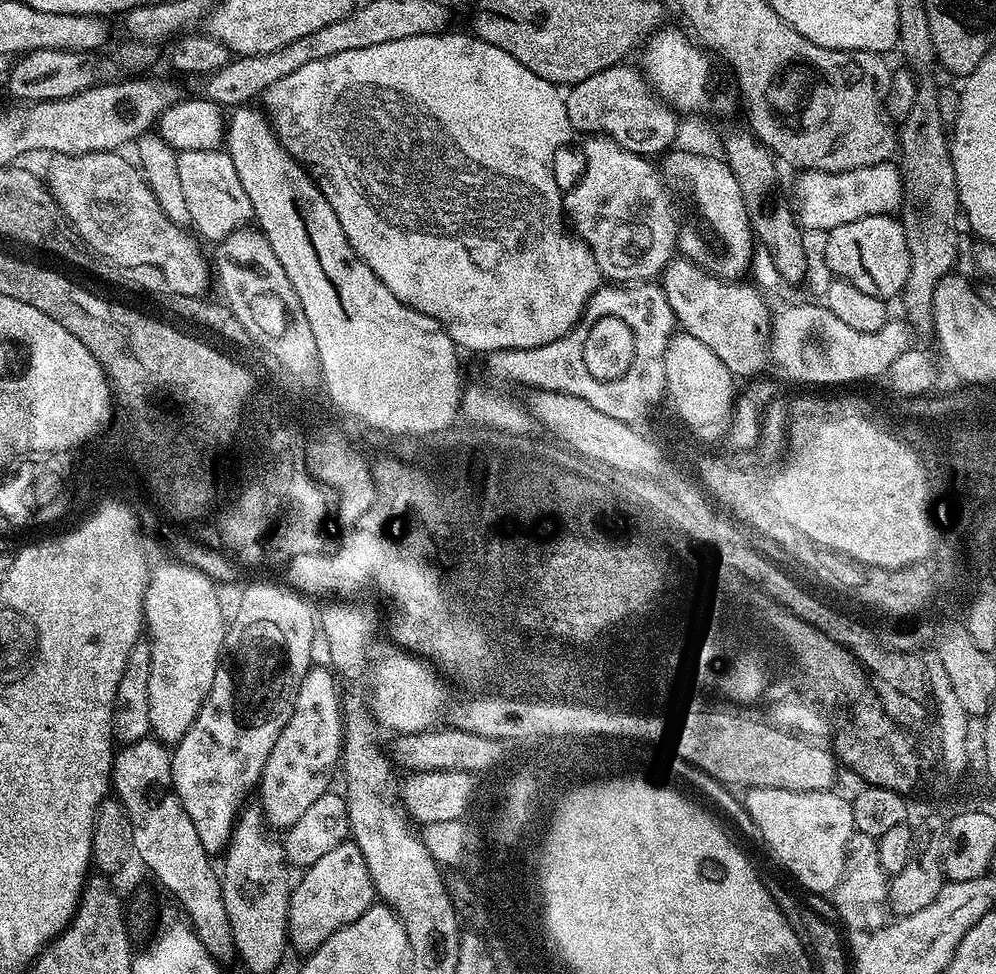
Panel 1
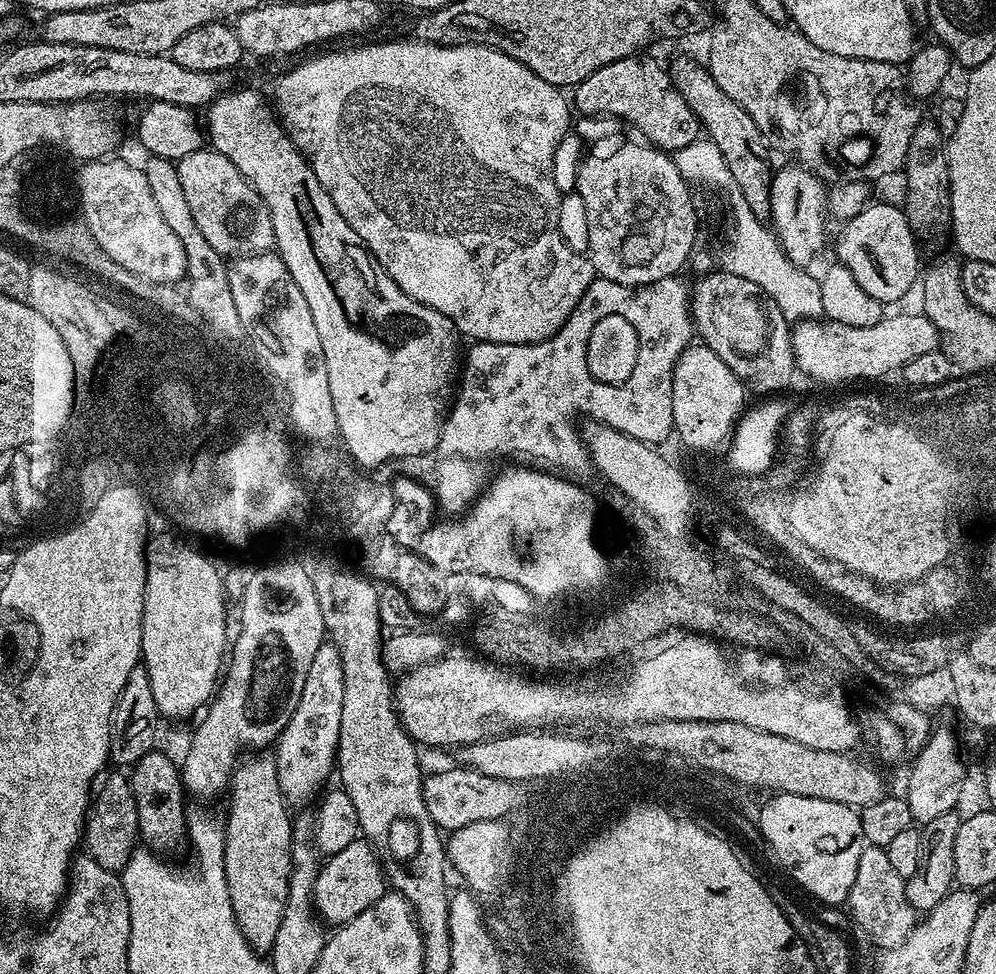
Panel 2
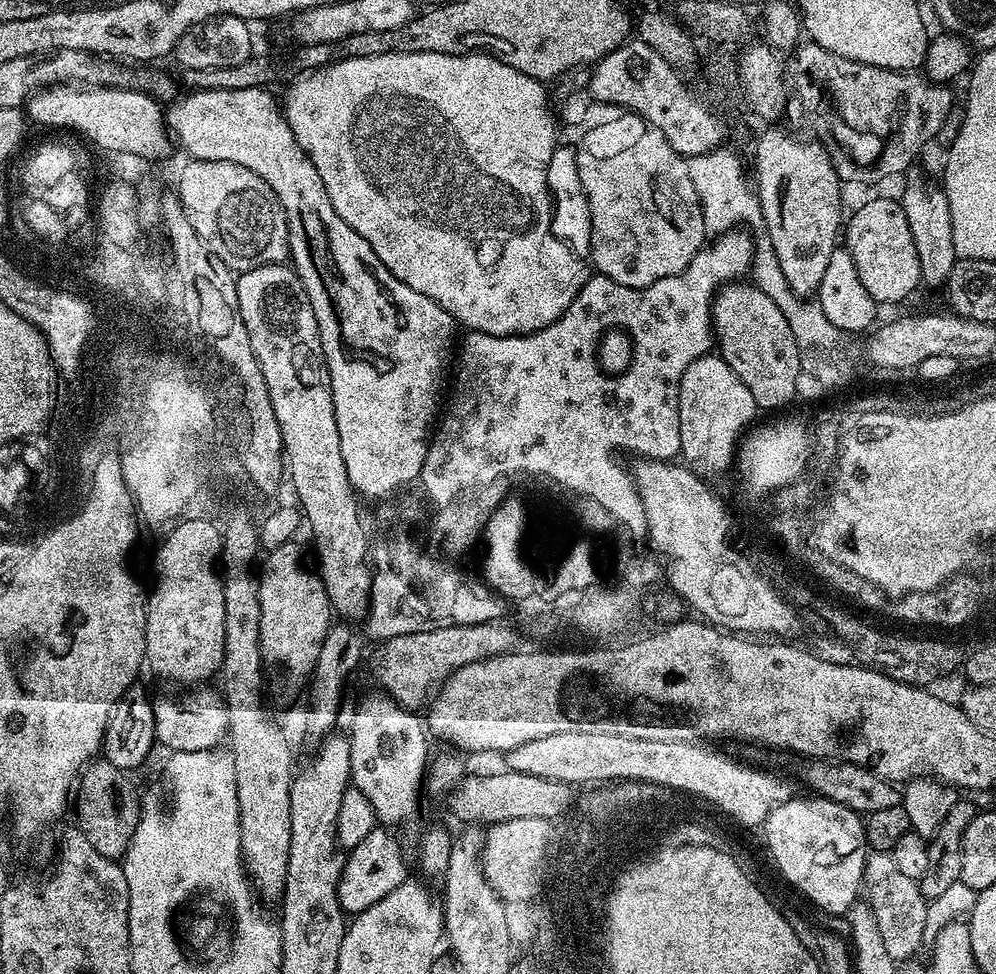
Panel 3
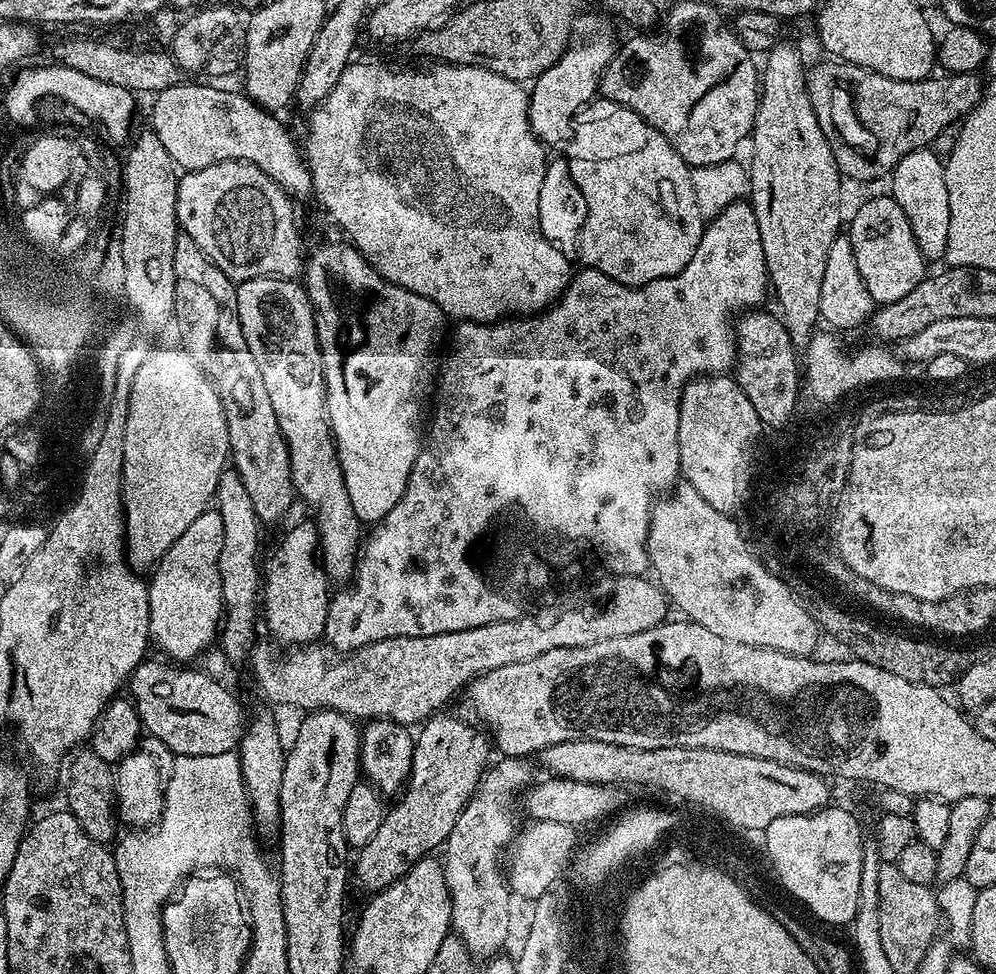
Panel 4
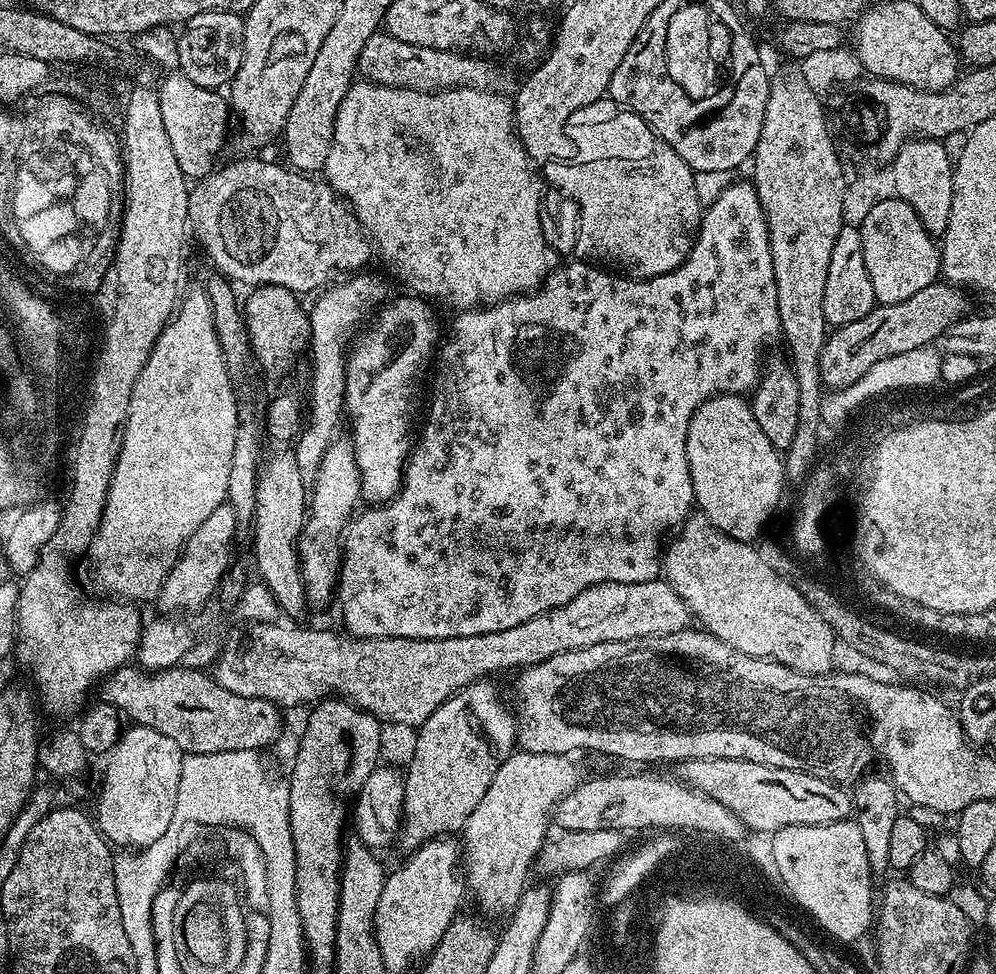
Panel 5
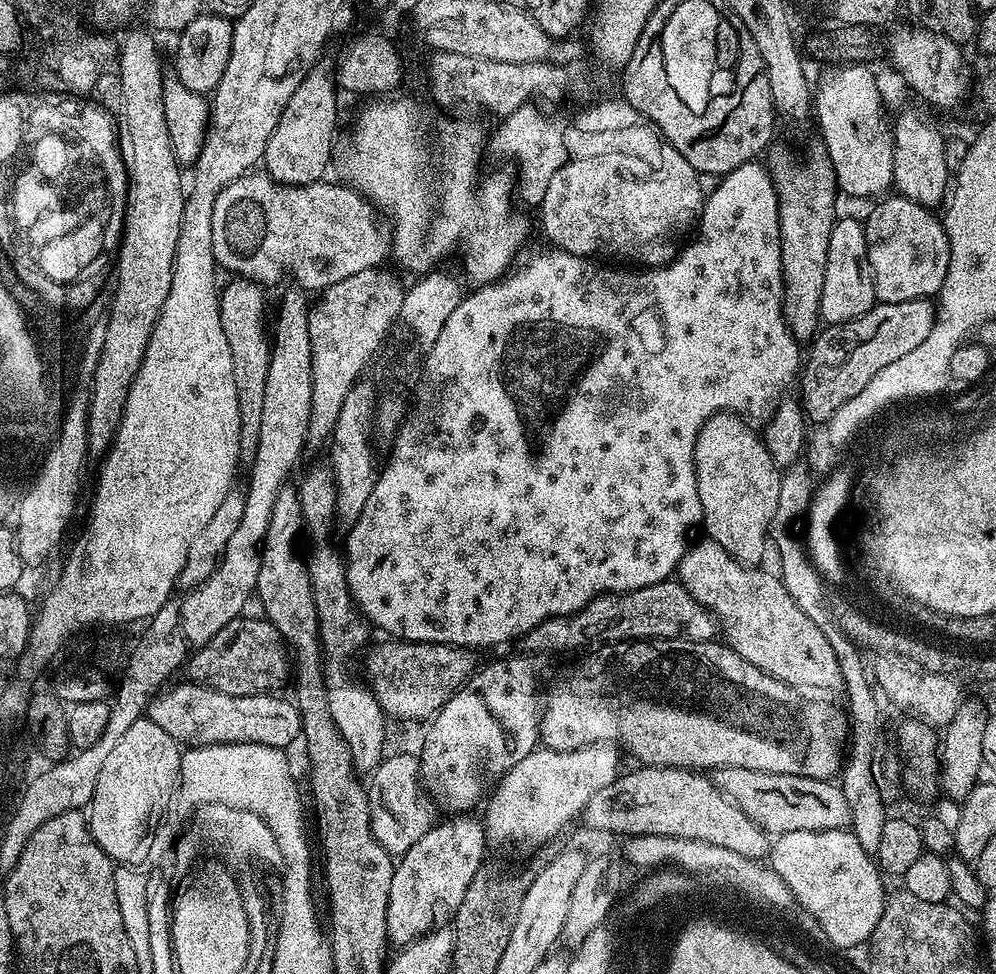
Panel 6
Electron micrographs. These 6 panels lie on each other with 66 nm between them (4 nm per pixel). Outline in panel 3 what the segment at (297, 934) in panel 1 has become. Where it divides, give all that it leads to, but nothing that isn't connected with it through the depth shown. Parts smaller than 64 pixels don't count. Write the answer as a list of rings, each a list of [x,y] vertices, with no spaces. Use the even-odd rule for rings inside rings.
[[[384,826],[373,828],[370,834],[366,834],[366,838],[362,838],[362,842],[358,842],[358,846],[347,853],[339,882],[340,906],[345,913],[370,910],[374,902],[382,902],[390,890],[402,886],[409,879],[404,856],[400,853],[400,844],[388,832],[391,831]]]

